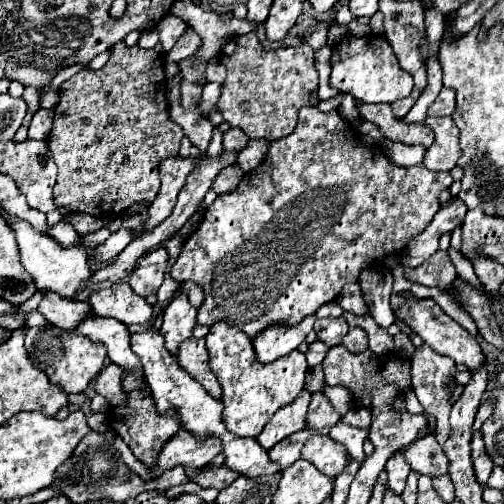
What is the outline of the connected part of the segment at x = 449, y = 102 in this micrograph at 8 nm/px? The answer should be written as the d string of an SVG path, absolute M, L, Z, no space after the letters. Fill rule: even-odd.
M442 87L440 95L436 97L436 101L430 105L428 115L430 117L440 117L440 115L452 115L456 109L456 97L454 91L448 87Z

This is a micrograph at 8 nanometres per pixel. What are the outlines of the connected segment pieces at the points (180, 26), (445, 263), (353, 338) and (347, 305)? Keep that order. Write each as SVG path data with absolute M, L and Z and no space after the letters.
M168 13L168 17L164 17L164 21L160 21L160 25L156 29L158 29L158 35L160 35L163 52L167 53L180 39L180 35L184 33L184 23L176 15Z
M436 251L428 261L424 261L422 265L418 265L414 269L404 267L404 277L412 283L420 283L426 287L448 289L458 275L456 275L456 269L454 269L448 253Z
M350 327L350 331L346 333L346 337L340 341L342 347L346 347L350 353L362 353L368 349L368 339L364 329L360 327Z
M350 283L350 285L344 285L344 289L340 291L340 297L336 297L338 305L344 309L344 311L350 311L354 315L370 315L368 313L368 307L364 303L364 297L360 293L360 287L358 283Z

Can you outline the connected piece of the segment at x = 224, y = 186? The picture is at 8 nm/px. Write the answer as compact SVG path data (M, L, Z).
M232 165L232 167L224 169L224 171L218 175L216 183L212 183L212 189L214 189L216 193L230 193L230 191L234 191L234 189L238 187L242 175L244 175L244 171L242 171L238 165Z

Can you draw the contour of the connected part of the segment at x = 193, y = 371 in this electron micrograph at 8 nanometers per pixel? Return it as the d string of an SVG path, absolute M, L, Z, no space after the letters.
M190 337L188 341L184 341L178 347L178 363L180 363L182 369L186 369L192 375L192 379L196 379L200 385L204 385L204 389L212 397L220 399L222 389L220 389L220 383L218 383L216 375L210 371L208 351L206 351L206 341L204 339Z

